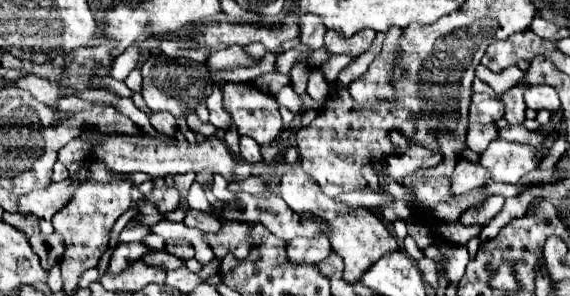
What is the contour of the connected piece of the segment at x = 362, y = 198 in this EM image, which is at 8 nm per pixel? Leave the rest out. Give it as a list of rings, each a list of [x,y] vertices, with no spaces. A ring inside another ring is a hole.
[[[367,186],[367,188],[357,190],[357,192],[341,194],[337,200],[345,202],[349,206],[365,206],[369,210],[377,210],[377,206],[383,206],[383,204],[387,204],[391,200],[391,194],[387,194],[387,192],[375,192],[375,190],[371,190]]]

